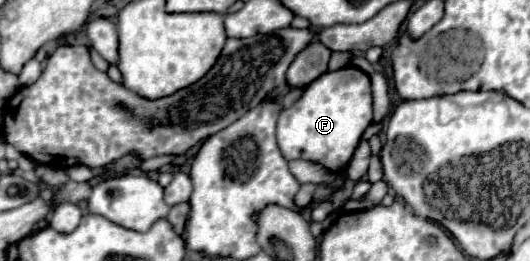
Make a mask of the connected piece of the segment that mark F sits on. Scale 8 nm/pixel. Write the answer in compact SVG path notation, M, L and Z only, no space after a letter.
M357 67L323 73L305 87L305 93L277 121L277 143L287 161L307 159L339 173L347 167L363 131L373 121L373 95L369 75Z

